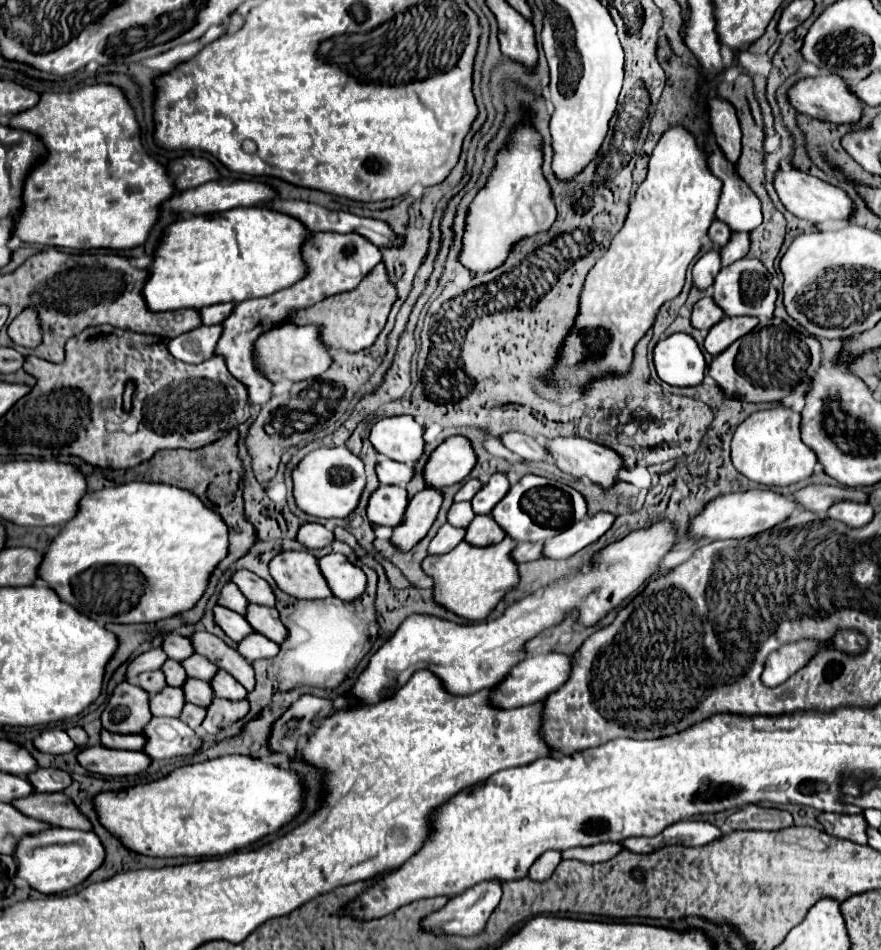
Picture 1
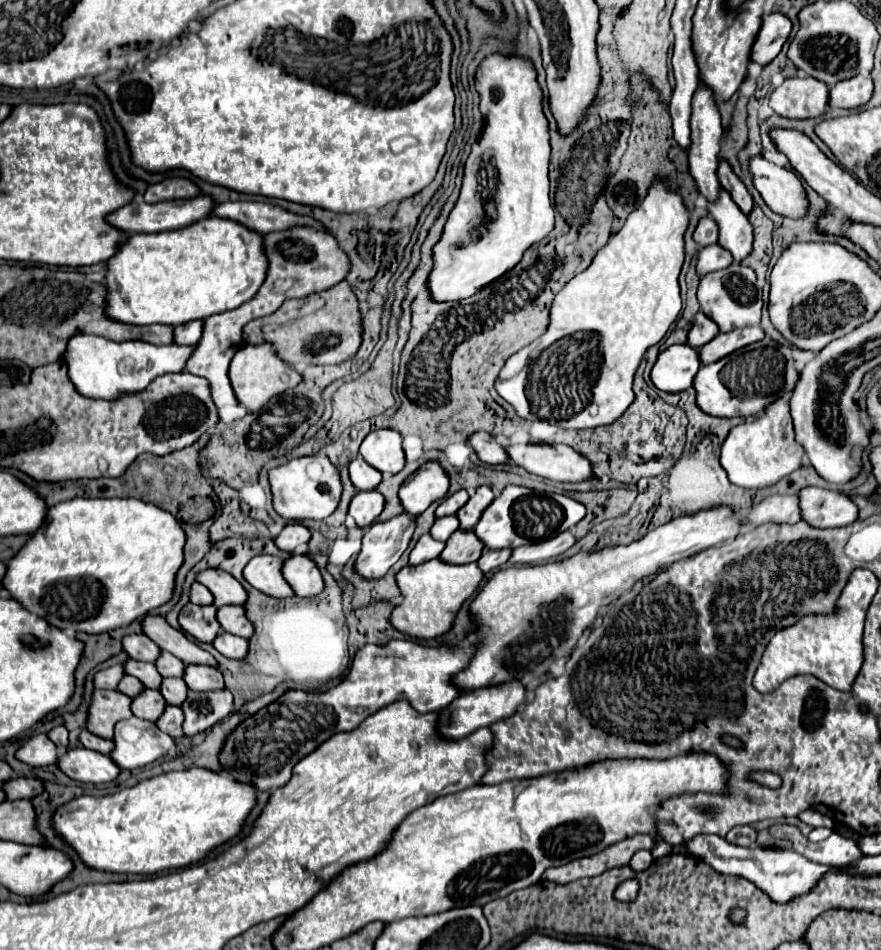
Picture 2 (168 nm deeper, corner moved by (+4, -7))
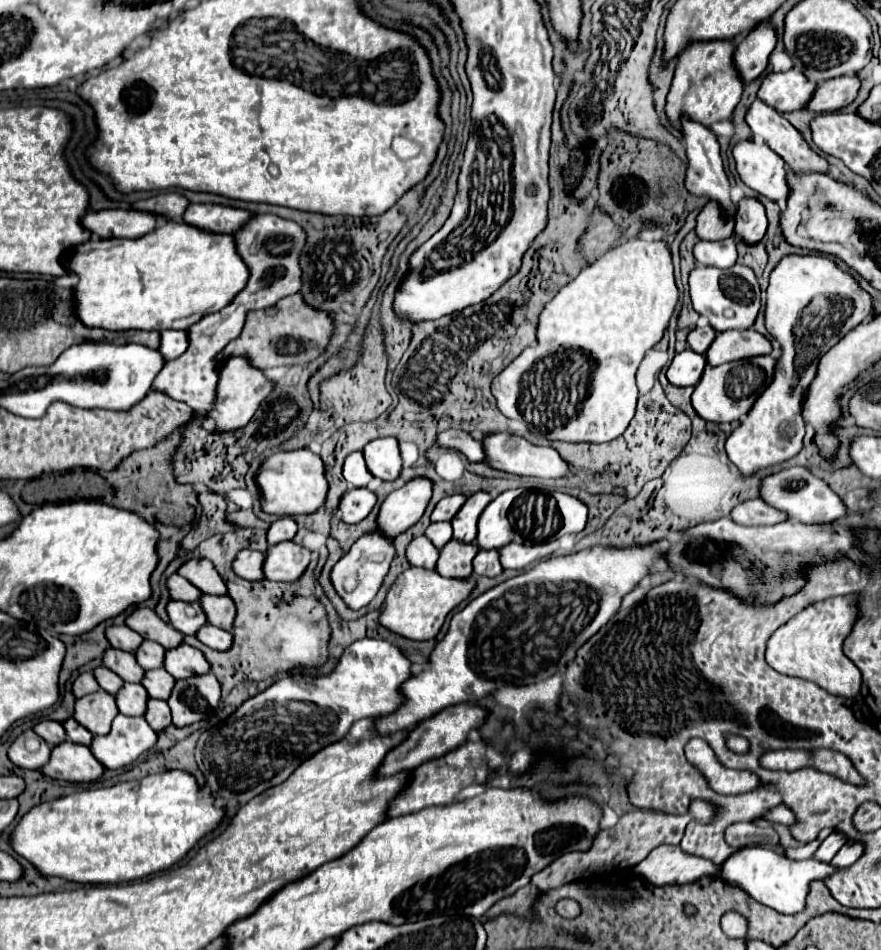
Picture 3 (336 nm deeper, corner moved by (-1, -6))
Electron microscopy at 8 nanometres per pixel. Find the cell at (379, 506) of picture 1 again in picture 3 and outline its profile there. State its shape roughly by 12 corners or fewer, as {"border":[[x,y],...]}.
{"border":[[368,488],[346,490],[340,518],[356,524],[370,514],[376,496]]}

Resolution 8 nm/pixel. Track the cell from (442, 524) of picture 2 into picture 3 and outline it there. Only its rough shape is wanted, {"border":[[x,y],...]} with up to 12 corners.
{"border":[[450,522],[430,524],[424,532],[436,548],[452,538]]}

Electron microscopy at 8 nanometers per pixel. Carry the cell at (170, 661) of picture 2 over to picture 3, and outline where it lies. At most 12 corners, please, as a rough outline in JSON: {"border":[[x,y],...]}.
{"border":[[144,640],[134,656],[144,668],[162,668],[164,648]]}

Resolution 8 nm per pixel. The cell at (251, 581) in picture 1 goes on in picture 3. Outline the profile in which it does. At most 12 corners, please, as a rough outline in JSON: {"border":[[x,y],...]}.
{"border":[[190,558],[178,574],[204,594],[226,594],[206,558]]}

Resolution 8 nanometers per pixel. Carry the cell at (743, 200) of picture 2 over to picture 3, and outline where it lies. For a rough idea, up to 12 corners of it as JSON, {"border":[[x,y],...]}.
{"border":[[754,198],[738,206],[734,234],[748,246],[766,234],[764,206]]}

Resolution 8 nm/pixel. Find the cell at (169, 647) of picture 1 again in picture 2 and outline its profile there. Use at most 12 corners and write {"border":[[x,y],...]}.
{"border":[[143,633],[125,637],[123,647],[135,661],[155,663],[163,653]]}

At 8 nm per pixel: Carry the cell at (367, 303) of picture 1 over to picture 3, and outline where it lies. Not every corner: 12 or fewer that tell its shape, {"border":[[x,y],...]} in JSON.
{"border":[[300,294],[250,310],[216,360],[258,370],[304,364],[330,340],[332,318]]}

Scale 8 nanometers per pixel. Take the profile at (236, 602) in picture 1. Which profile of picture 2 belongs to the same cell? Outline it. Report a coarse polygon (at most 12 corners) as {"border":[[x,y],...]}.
{"border":[[201,583],[191,585],[191,603],[213,605],[213,593]]}

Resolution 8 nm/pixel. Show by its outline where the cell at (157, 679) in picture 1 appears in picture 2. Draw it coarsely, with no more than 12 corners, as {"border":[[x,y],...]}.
{"border":[[125,675],[117,689],[137,697],[145,687],[137,677]]}

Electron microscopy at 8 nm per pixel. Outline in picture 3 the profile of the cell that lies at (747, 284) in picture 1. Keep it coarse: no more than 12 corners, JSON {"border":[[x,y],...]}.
{"border":[[742,264],[696,266],[692,308],[716,332],[752,328],[760,286]]}

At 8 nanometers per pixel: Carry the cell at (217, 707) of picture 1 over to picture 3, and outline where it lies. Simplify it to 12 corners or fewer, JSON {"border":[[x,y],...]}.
{"border":[[212,672],[176,680],[172,724],[190,726],[220,704]]}

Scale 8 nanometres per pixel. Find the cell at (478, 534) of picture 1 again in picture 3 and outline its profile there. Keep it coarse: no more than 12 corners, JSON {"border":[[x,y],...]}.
{"border":[[450,540],[438,558],[444,578],[470,578],[478,548]]}

